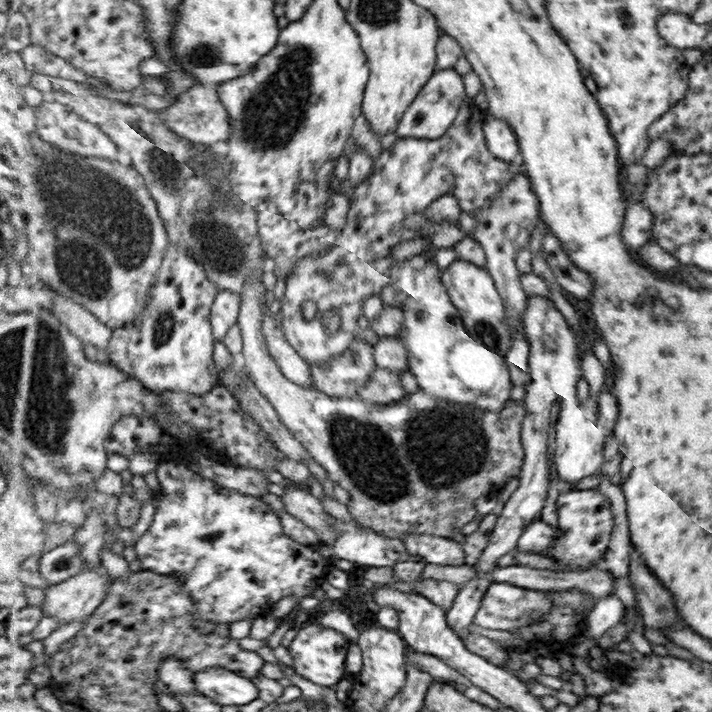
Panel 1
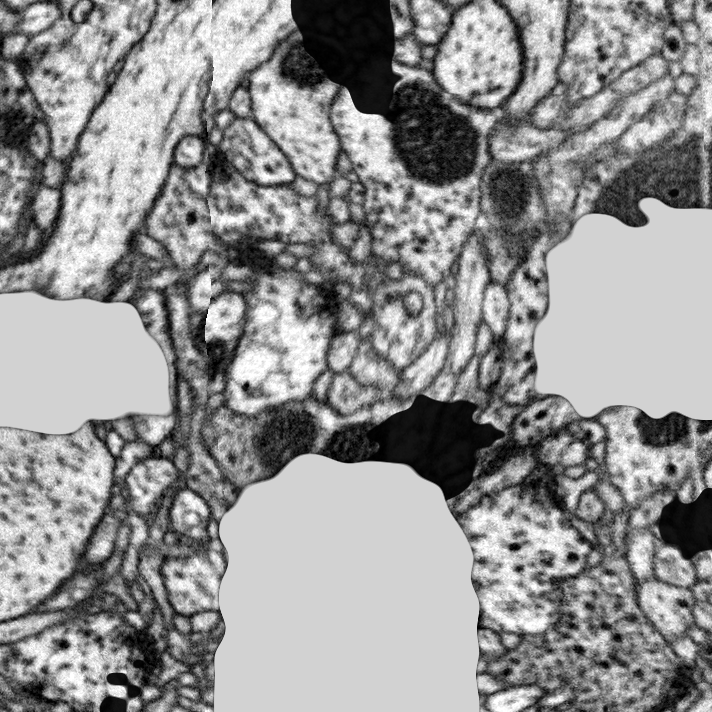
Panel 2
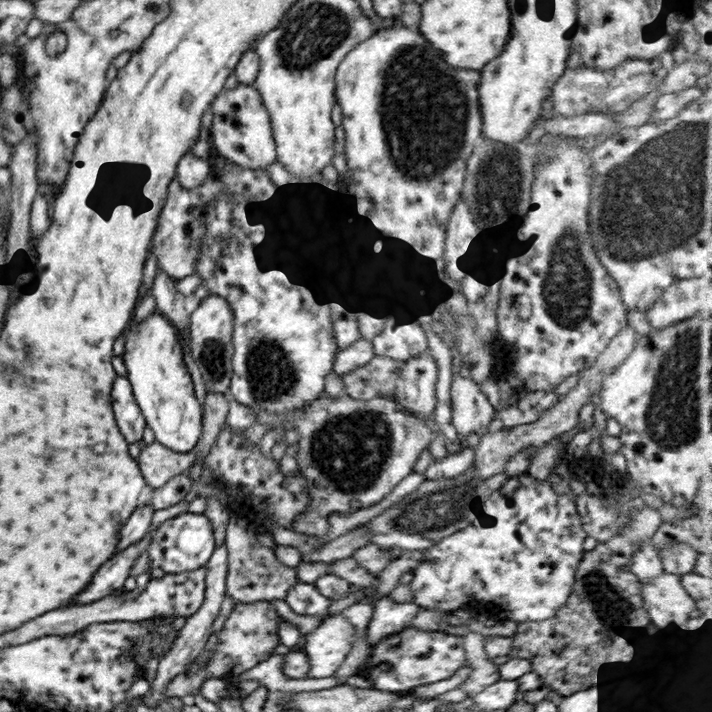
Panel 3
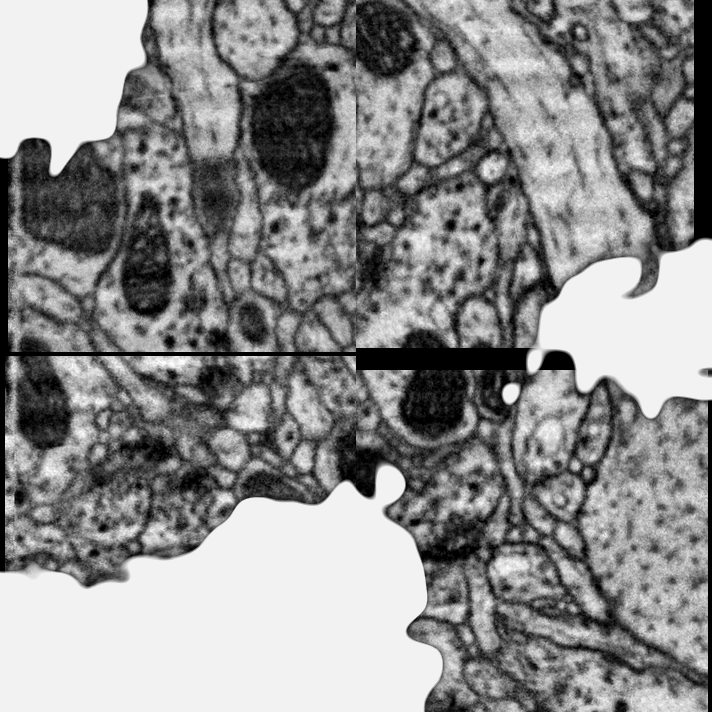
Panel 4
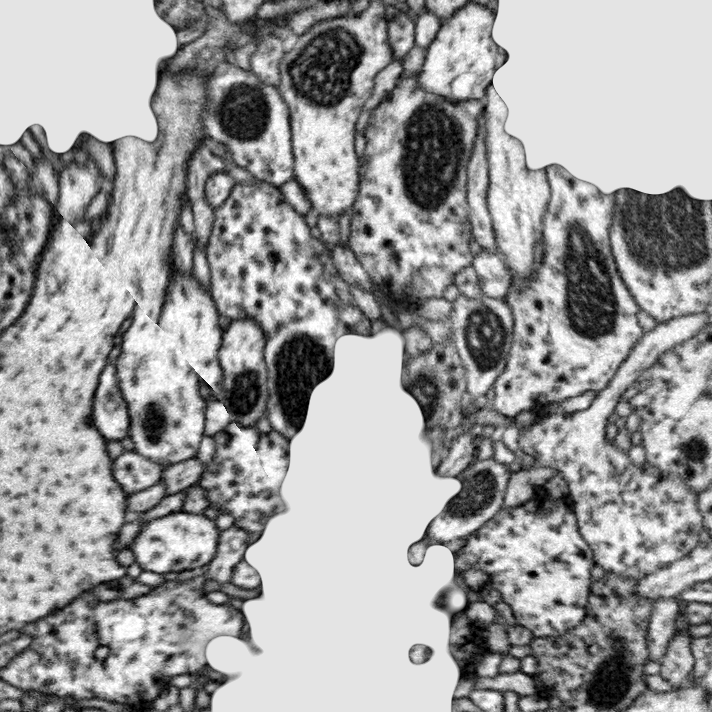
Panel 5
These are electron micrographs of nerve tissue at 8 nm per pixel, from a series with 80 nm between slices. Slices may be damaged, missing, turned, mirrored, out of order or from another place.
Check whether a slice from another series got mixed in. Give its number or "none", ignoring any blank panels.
none

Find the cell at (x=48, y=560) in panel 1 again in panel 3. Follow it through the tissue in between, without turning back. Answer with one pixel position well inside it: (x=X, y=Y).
(x=676, y=559)

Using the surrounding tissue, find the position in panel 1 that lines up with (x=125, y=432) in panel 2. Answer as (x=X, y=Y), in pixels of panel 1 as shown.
(x=606, y=462)

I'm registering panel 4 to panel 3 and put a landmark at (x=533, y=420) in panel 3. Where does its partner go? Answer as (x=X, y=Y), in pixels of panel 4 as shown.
(x=190, y=417)

